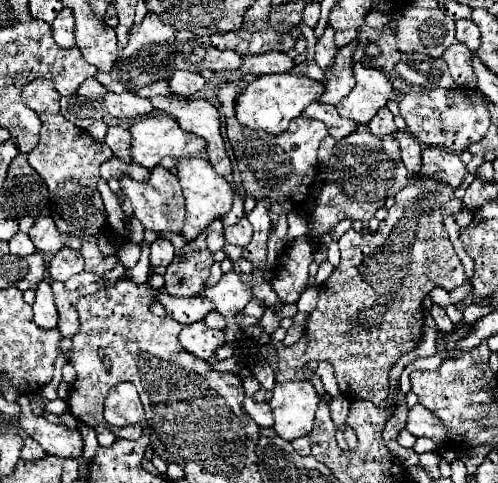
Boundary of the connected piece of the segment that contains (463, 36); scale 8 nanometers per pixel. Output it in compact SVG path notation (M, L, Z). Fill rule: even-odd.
M457 20L457 42L465 44L471 52L477 52L481 46L481 36L477 32L477 26L471 20Z

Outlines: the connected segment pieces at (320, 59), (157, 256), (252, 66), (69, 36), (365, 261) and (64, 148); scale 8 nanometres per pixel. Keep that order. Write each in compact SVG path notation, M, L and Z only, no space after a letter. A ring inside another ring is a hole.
M327 26L325 34L319 38L319 42L315 46L315 62L321 66L321 70L329 70L331 64L335 62L335 54L337 54L335 30L331 26Z
M159 238L159 240L155 240L151 244L149 262L151 262L153 268L157 268L157 266L169 266L171 260L173 260L173 254L175 254L173 244L167 238Z
M267 52L261 56L245 56L243 66L239 68L239 74L253 74L253 76L263 76L263 74L281 74L289 72L293 68L293 58L285 52Z
M63 8L55 22L51 24L51 30L53 30L53 38L55 42L61 46L61 48L69 48L75 44L75 34L73 34L73 10L71 8Z
M417 176L417 178L411 178L409 184L403 188L403 192L399 192L399 194L395 196L395 206L389 208L387 220L383 220L375 232L365 232L365 234L363 234L363 242L355 242L355 230L349 228L349 230L341 236L341 240L339 240L339 248L341 248L341 262L339 262L339 266L333 270L333 274L331 274L321 286L317 286L317 290L319 290L319 300L317 300L315 310L313 310L313 312L309 314L309 318L307 318L307 328L305 328L303 338L301 338L297 344L289 346L289 348L279 348L279 350L277 350L277 372L275 372L277 382L305 380L305 376L309 376L311 372L309 372L309 368L305 368L303 364L309 362L309 360L325 360L325 362L329 362L329 364L335 368L335 378L337 378L339 390L341 390L341 394L343 394L347 400L369 400L369 402L373 402L373 404L381 404L381 402L385 400L387 392L389 392L389 380L387 380L389 370L393 368L393 364L395 364L405 352L411 352L413 348L417 348L417 344L419 344L419 340L421 340L421 334L423 334L421 302L423 302L423 298L425 298L435 286L441 286L441 288L445 288L445 290L453 290L453 288L457 288L457 286L461 286L461 284L467 282L463 264L461 264L459 256L455 254L453 244L451 244L451 240L449 240L449 234L447 234L447 230L445 230L445 226L443 226L443 216L445 216L445 214L455 216L455 214L461 210L461 206L463 206L463 202L457 200L457 198L453 198L453 190L451 190L451 188L447 188L445 184L437 184L435 180L425 180L425 176Z
M37 78L23 88L23 104L37 112L41 118L41 140L29 154L29 164L45 180L51 200L51 218L55 220L63 236L93 236L105 226L105 208L97 190L99 166L113 158L113 152L105 142L97 142L89 132L67 122L59 112L61 96L53 88L51 80Z

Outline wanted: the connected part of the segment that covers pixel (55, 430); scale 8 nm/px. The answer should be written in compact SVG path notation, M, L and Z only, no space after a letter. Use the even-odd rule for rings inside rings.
M19 396L17 404L21 406L19 426L31 438L35 438L45 448L47 454L61 456L61 458L81 458L85 442L83 442L83 436L77 428L71 430L65 426L51 424L43 416L33 416L27 396Z

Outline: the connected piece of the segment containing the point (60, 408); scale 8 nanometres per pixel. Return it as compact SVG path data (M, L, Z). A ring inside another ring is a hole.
M57 398L57 400L45 400L45 412L51 412L61 416L68 411L68 405L63 398Z

